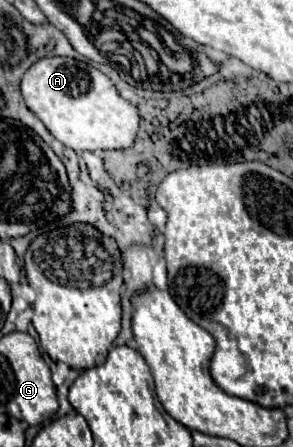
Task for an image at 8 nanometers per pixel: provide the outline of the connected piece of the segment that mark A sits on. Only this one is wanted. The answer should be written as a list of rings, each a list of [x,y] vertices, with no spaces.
[[[66,57],[38,59],[22,77],[22,97],[26,107],[46,125],[46,129],[74,151],[126,149],[138,131],[138,111],[118,95],[114,83],[92,65]]]

